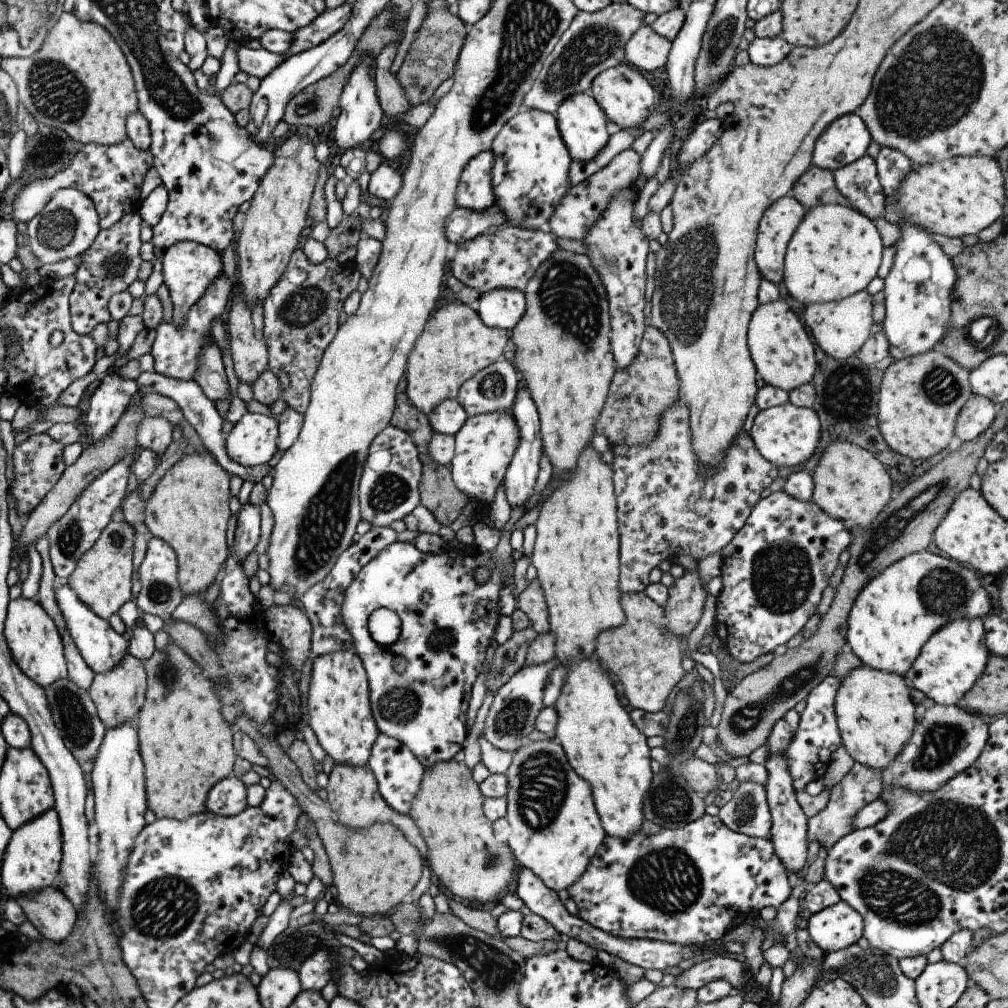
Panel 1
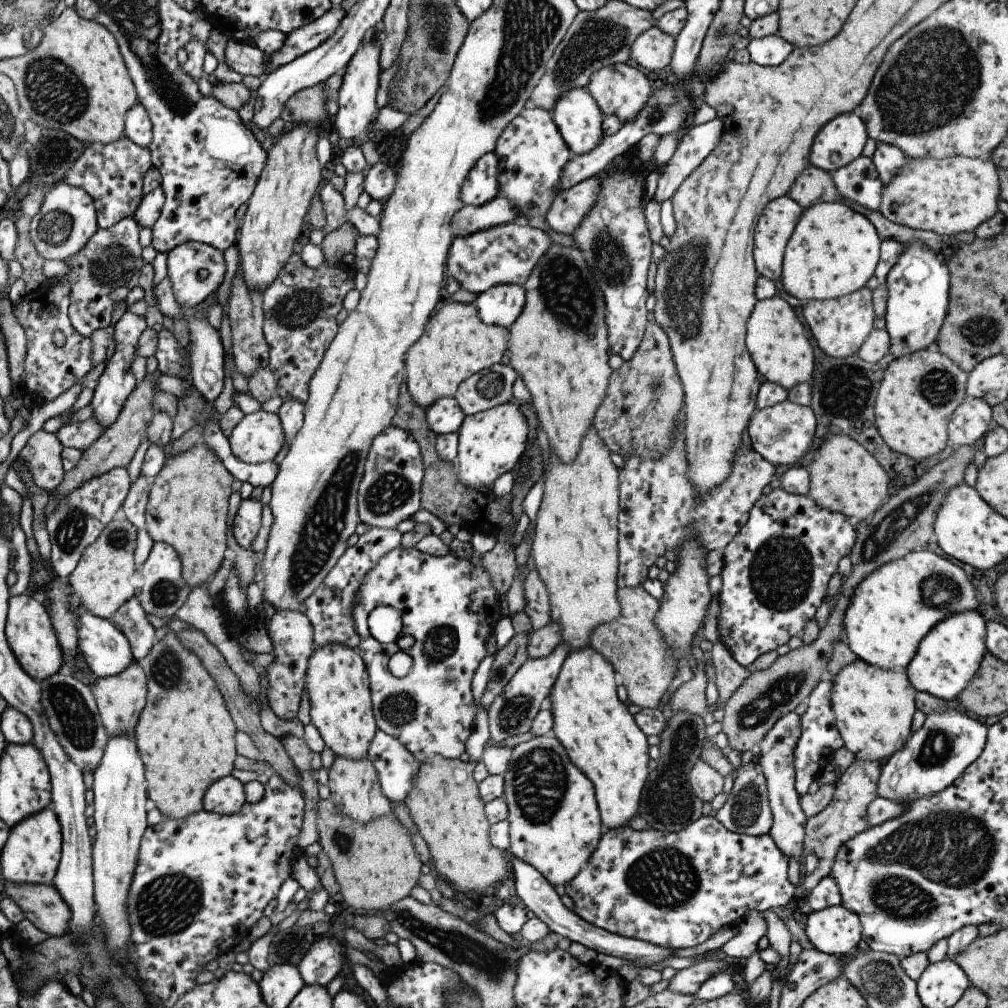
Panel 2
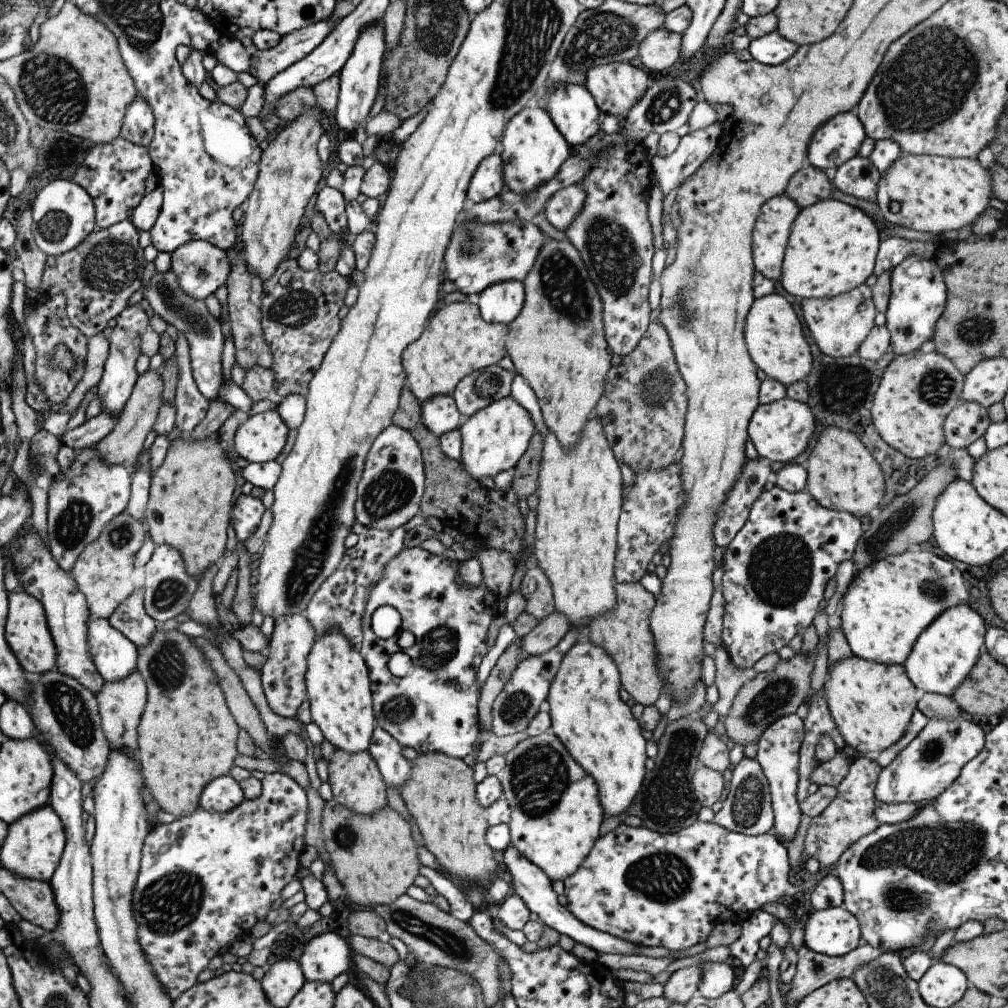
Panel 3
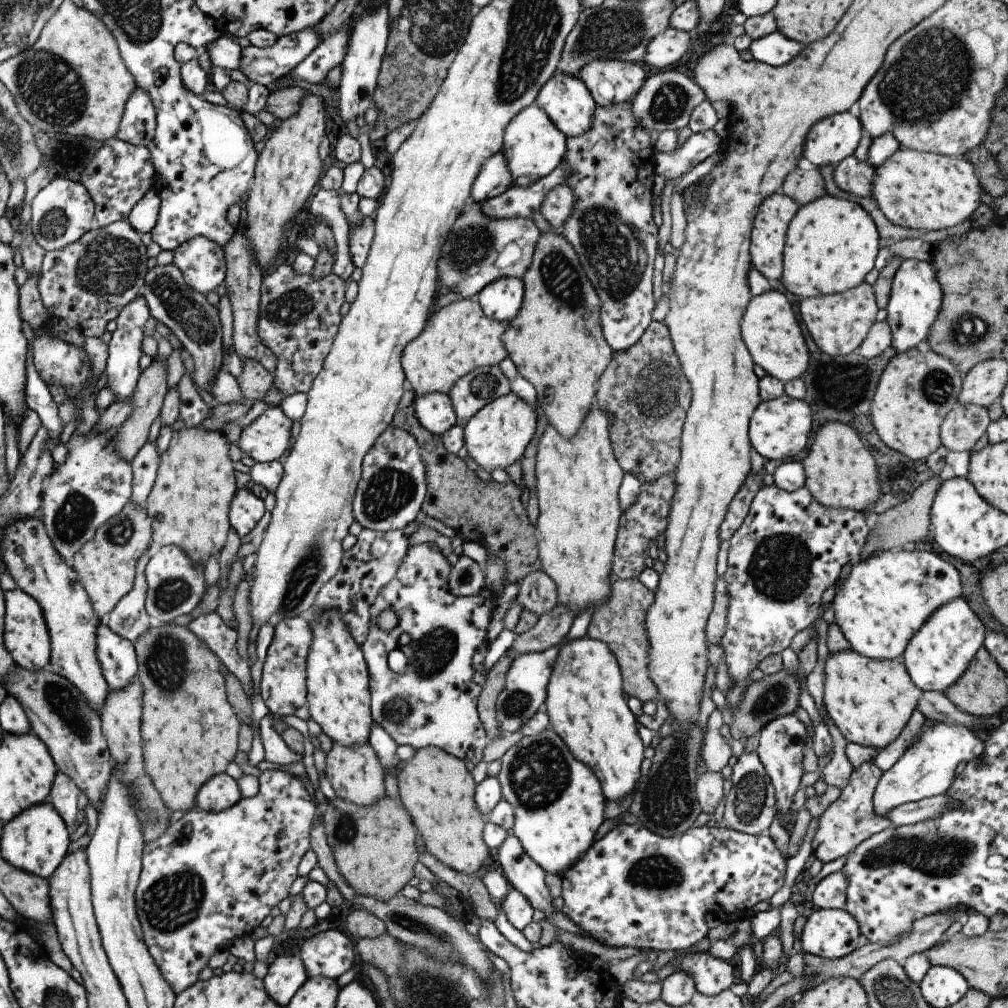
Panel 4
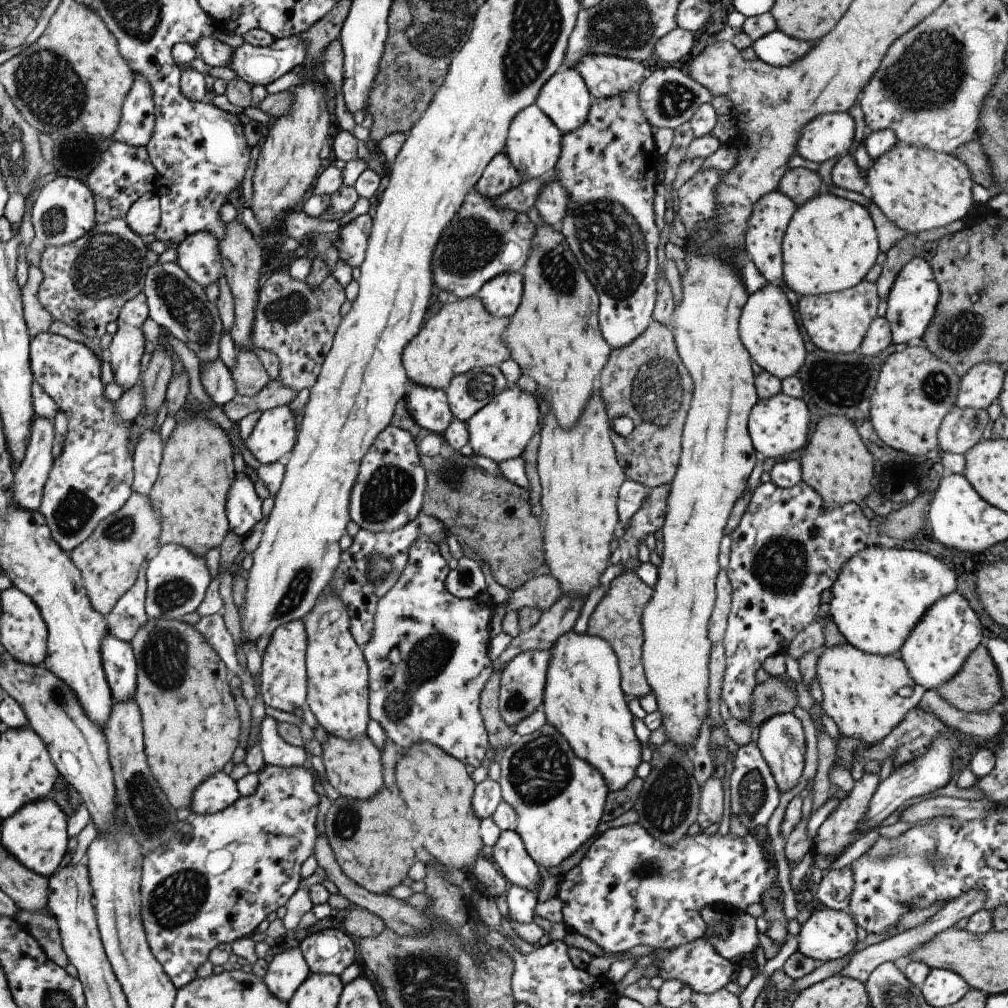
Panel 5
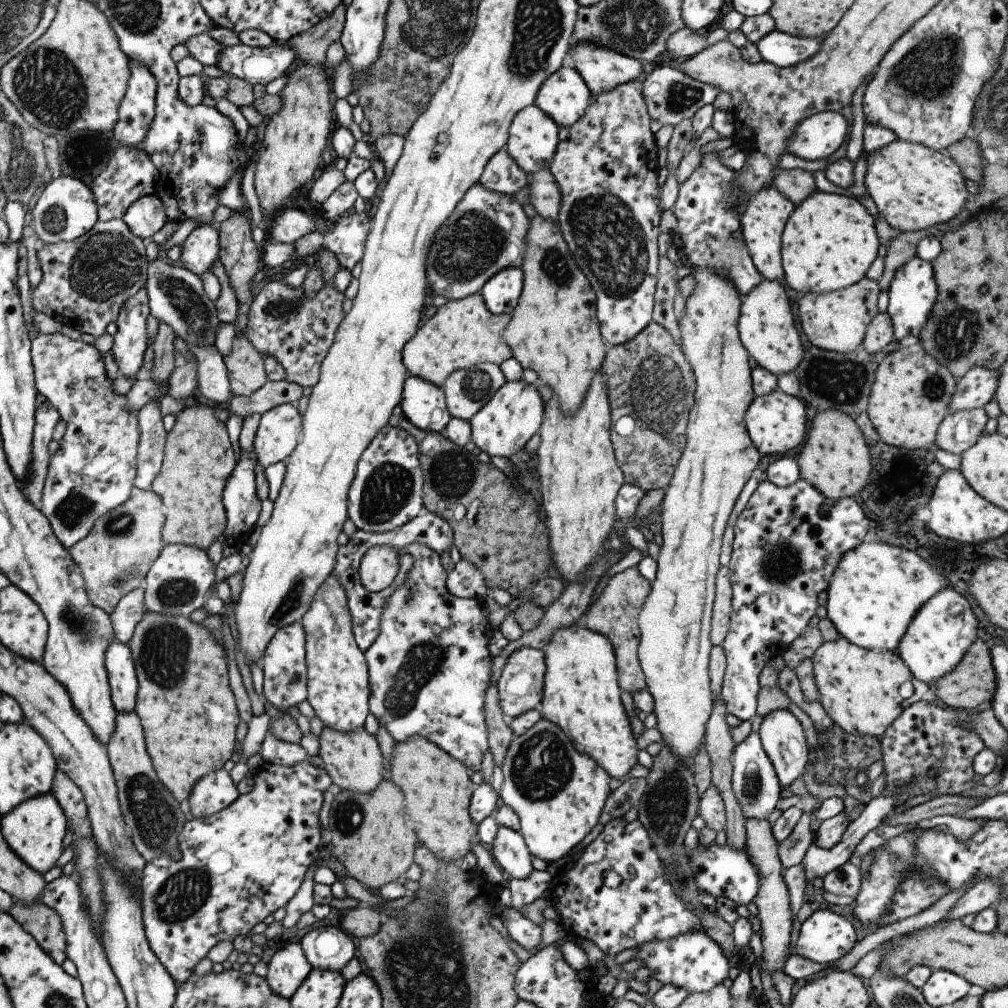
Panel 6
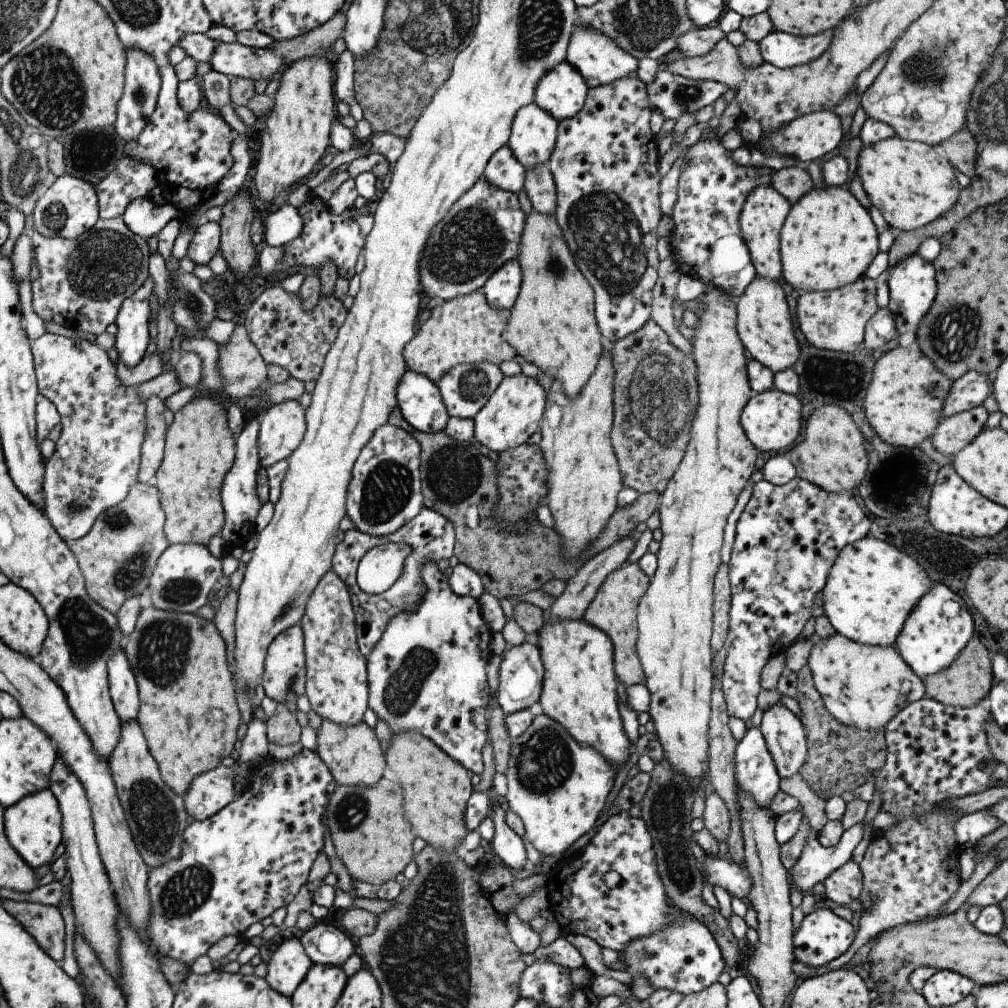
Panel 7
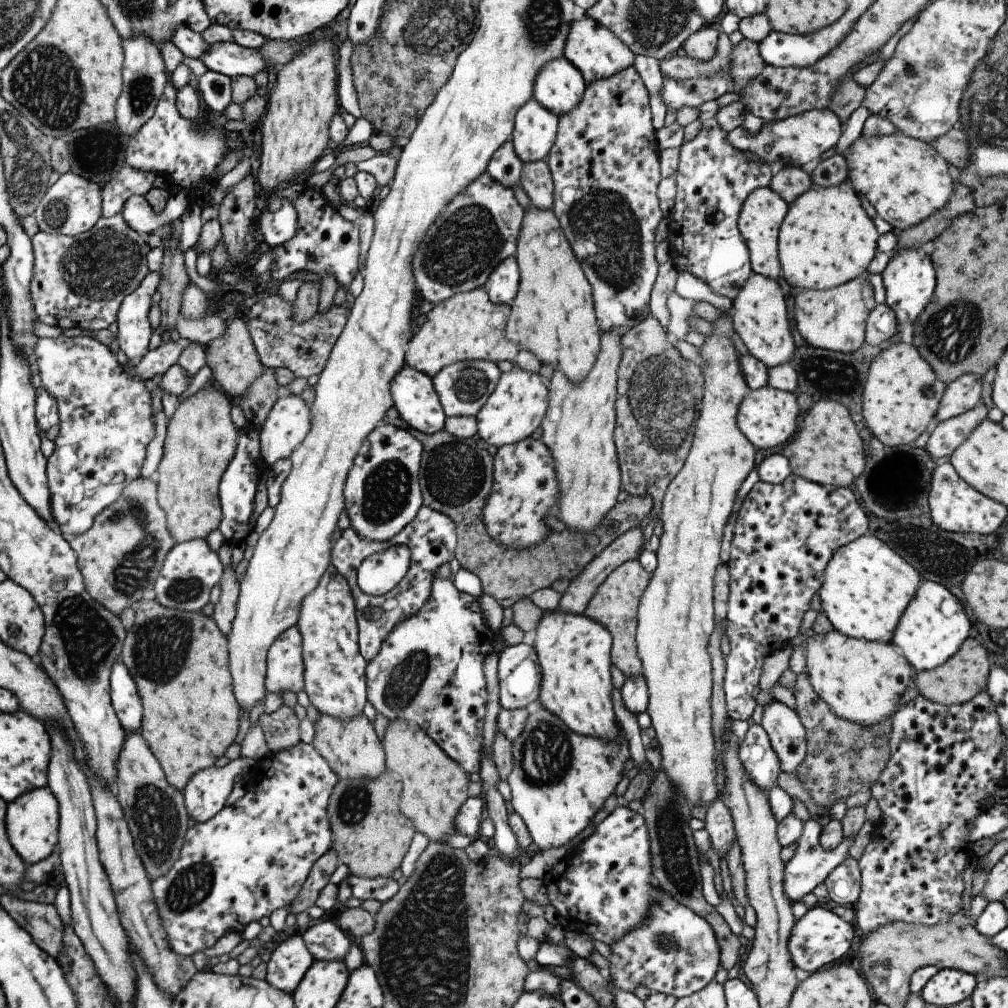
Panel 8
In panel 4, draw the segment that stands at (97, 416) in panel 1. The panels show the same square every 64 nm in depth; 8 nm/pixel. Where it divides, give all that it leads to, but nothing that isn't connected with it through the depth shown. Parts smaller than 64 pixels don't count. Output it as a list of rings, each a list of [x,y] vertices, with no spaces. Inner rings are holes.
[[[138,296],[122,308],[116,319],[117,328],[107,346],[109,355],[105,366],[105,372],[108,374],[106,387],[110,387],[111,391],[114,391],[115,401],[125,399],[135,391],[142,372],[138,362],[143,354],[144,329],[147,328],[146,322],[150,315],[146,299]]]

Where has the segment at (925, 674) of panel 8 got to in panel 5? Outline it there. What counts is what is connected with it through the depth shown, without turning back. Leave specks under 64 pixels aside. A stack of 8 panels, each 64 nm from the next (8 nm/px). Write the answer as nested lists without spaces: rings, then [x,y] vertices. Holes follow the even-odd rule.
[[[980,643],[966,659],[965,666],[945,683],[935,690],[948,704],[958,710],[973,713],[989,711],[997,708],[1001,701],[1003,690],[1000,674],[993,658],[984,643]]]

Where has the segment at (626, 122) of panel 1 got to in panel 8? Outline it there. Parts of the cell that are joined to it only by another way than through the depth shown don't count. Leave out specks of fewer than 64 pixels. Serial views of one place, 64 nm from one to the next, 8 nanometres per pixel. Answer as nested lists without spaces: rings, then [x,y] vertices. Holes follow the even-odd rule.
[[[588,15],[574,20],[566,37],[563,55],[582,73],[586,84],[605,79],[633,65],[635,54],[608,27]]]

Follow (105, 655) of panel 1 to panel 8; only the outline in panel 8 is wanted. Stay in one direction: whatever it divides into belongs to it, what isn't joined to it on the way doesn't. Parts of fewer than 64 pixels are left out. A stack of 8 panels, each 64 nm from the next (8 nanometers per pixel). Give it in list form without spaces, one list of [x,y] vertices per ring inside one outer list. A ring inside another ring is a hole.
[[[119,660],[112,667],[110,677],[111,703],[125,732],[140,733],[142,726],[142,701],[134,679]]]

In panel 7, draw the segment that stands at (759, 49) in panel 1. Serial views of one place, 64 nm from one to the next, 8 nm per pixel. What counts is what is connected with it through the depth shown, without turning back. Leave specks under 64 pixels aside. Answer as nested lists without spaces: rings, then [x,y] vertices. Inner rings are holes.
[[[834,29],[810,36],[796,36],[773,30],[759,42],[766,63],[781,69],[805,65],[822,56],[834,36]]]

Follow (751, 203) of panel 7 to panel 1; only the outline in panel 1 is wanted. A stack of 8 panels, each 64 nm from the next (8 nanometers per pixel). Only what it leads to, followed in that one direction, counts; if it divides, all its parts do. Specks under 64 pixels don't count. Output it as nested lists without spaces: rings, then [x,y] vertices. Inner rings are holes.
[[[790,195],[779,198],[774,204],[771,204],[762,215],[759,222],[755,261],[761,276],[778,285],[783,281],[783,266],[785,261],[785,252],[788,243],[792,238],[796,227],[800,224],[802,217],[805,215],[805,208]]]

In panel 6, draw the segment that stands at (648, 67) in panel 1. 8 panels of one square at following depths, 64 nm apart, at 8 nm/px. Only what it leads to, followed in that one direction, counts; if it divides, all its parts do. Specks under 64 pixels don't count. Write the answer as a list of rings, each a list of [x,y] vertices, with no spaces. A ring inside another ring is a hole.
[[[684,27],[668,38],[666,52],[673,54],[674,57],[689,59],[709,46],[728,39],[729,33],[722,27],[706,30],[703,34]]]

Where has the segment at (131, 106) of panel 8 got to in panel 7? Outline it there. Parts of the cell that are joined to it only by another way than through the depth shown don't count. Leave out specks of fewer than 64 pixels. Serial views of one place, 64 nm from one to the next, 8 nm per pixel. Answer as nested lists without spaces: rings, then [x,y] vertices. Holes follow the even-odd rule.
[[[138,47],[125,51],[125,87],[117,104],[117,119],[115,131],[126,141],[136,140],[141,130],[146,126],[157,105],[157,98],[161,89],[161,76],[156,59],[141,51]]]

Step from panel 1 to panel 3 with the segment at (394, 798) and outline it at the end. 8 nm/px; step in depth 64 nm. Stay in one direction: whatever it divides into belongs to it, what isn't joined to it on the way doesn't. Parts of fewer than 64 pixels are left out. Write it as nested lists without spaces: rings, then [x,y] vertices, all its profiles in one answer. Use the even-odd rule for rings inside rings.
[[[377,726],[373,730],[372,740],[367,748],[376,761],[386,786],[399,786],[400,791],[405,782],[409,781],[413,765],[412,760],[402,756],[402,747],[391,734]]]

